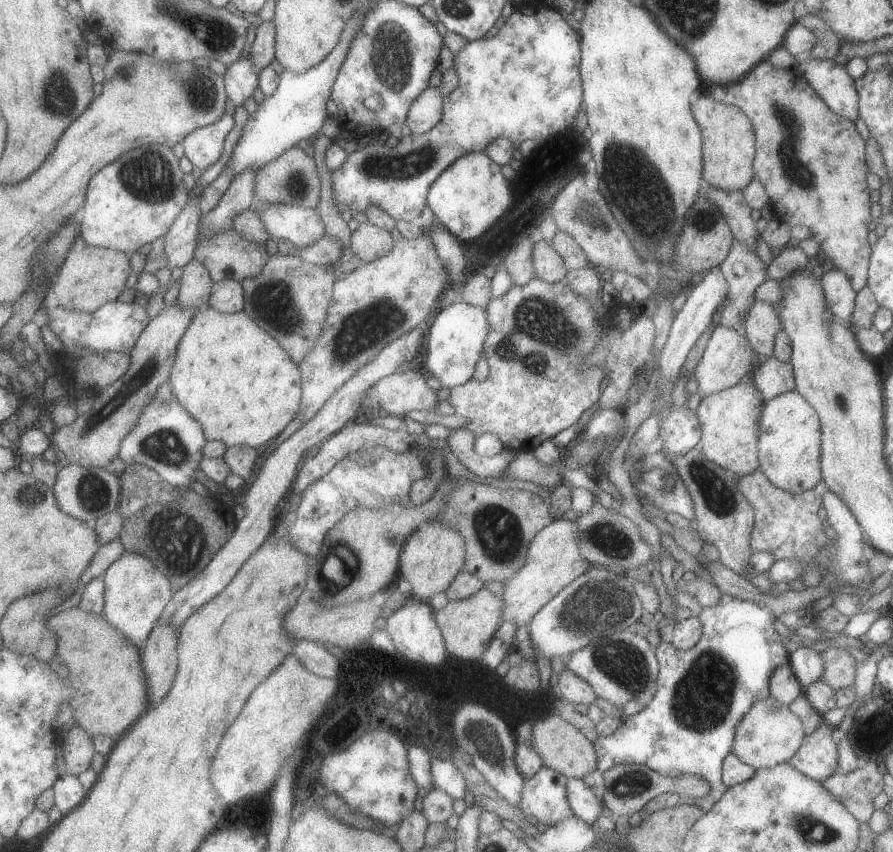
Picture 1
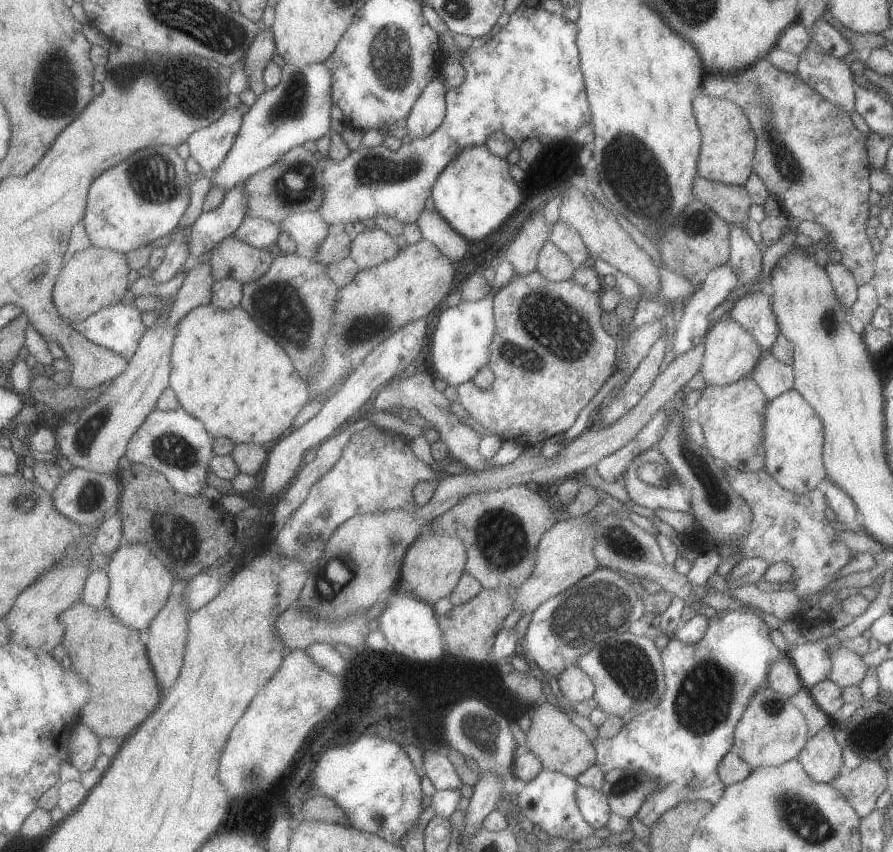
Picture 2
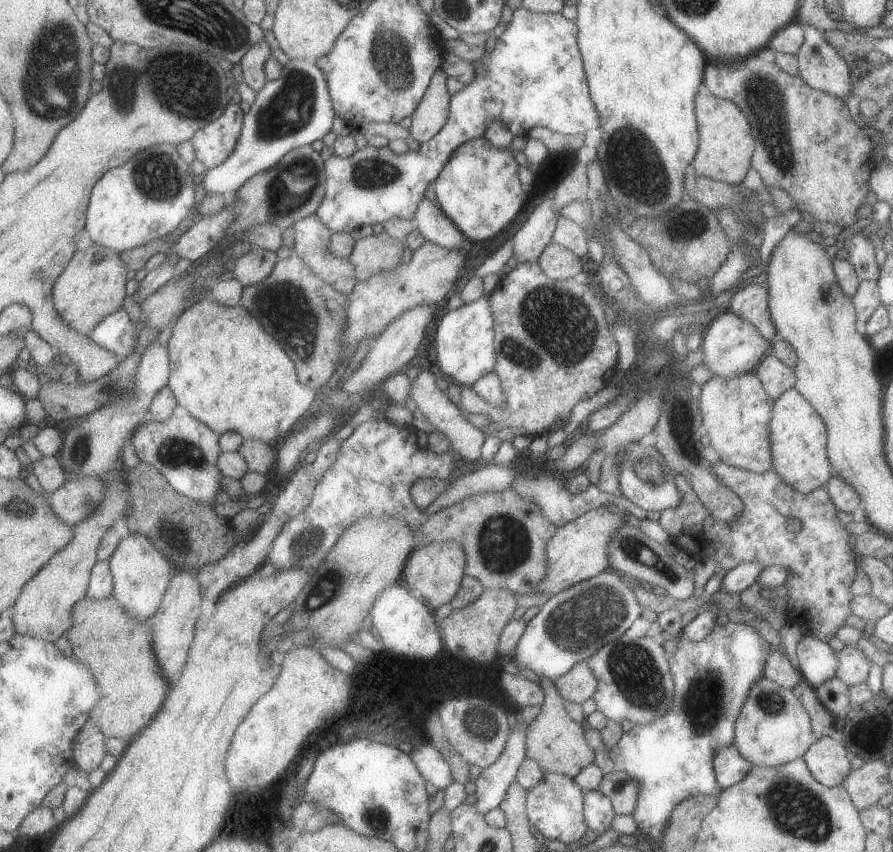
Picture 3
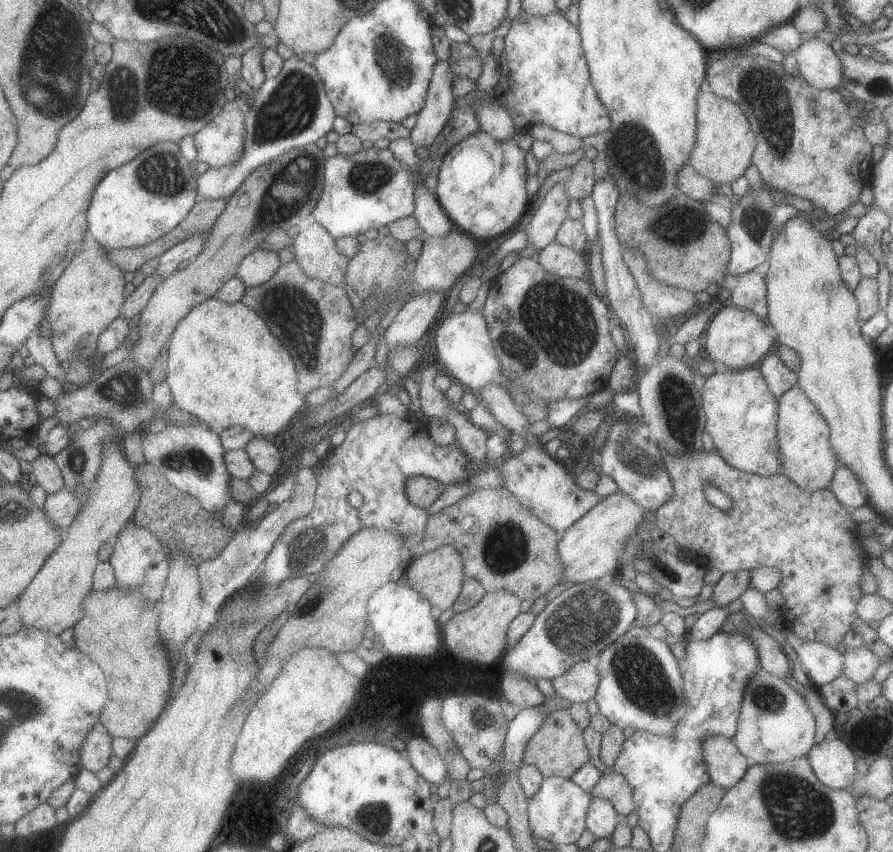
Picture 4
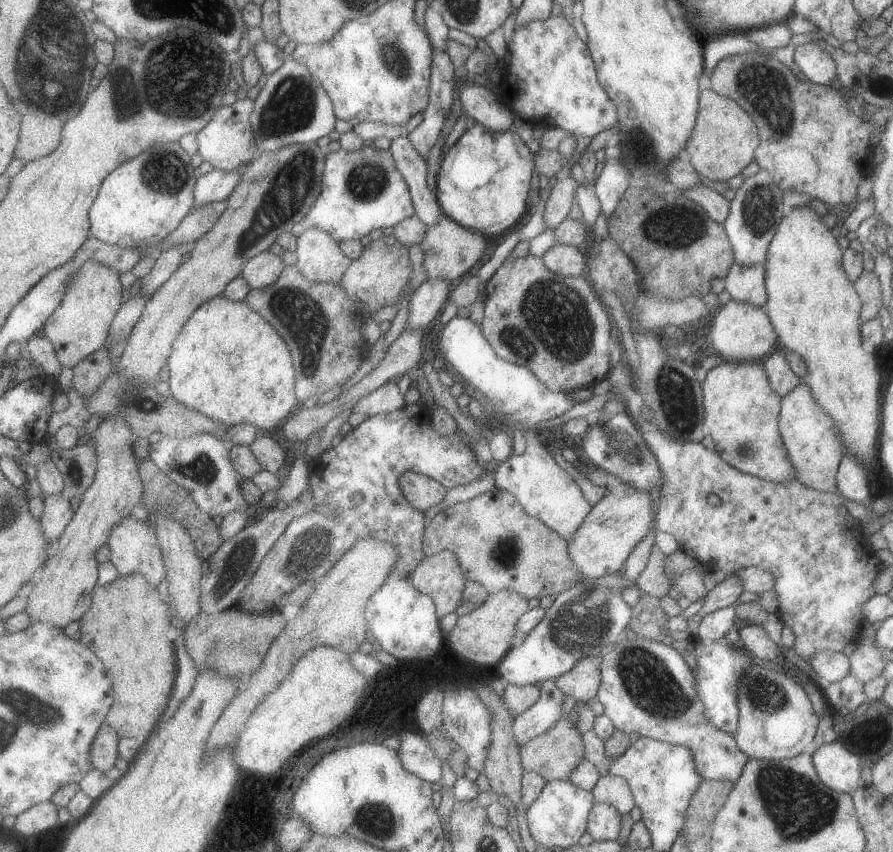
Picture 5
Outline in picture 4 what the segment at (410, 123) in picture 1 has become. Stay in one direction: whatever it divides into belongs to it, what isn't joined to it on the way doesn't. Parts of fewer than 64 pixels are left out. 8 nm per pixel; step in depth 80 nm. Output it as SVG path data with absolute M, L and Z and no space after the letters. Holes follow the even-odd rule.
M440 60L433 68L426 107L416 114L416 122L409 138L423 154L445 130L449 118L454 114L456 99L453 96L453 80L456 75L449 60Z

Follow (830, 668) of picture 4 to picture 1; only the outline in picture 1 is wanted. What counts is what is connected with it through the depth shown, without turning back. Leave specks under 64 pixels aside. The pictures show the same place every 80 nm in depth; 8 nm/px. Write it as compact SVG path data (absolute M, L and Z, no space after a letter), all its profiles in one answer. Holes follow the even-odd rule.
M806 643L788 654L788 663L803 689L819 680L823 672L824 662L820 654Z

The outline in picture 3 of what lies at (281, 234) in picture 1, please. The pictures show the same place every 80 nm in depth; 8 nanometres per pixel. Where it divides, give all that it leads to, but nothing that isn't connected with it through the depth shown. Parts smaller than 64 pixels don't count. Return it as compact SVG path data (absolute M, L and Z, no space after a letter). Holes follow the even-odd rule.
M317 214L293 224L294 244L293 253L309 265L324 281L332 284L336 289L349 296L356 287L356 268L350 257L335 256L331 252L330 242L334 232L318 217Z

